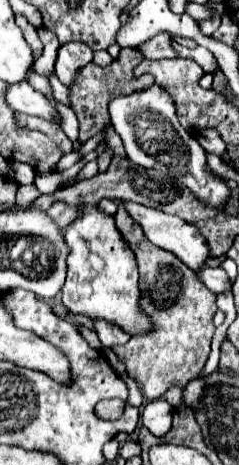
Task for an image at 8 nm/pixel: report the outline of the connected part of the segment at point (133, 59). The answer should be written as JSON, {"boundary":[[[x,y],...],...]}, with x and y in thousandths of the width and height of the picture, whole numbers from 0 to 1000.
{"boundary":[[[506,105],[498,123],[473,127],[464,140],[448,144],[406,144],[397,135],[356,140],[356,148],[339,148],[339,157],[322,157],[322,174],[305,183],[289,183],[289,217],[297,217],[297,234],[314,239],[322,256],[331,256],[331,308],[356,308],[372,295],[406,290],[414,282],[464,273],[456,260],[456,217],[473,209],[506,209],[506,204],[540,204],[590,191],[615,191],[623,183],[640,183],[640,161],[607,157],[573,170],[548,166],[556,144],[573,144],[598,131],[598,114],[582,105]]]}

